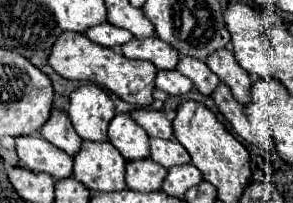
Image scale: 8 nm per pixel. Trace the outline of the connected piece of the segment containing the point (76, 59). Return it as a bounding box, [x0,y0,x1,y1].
[50,33,156,107]

